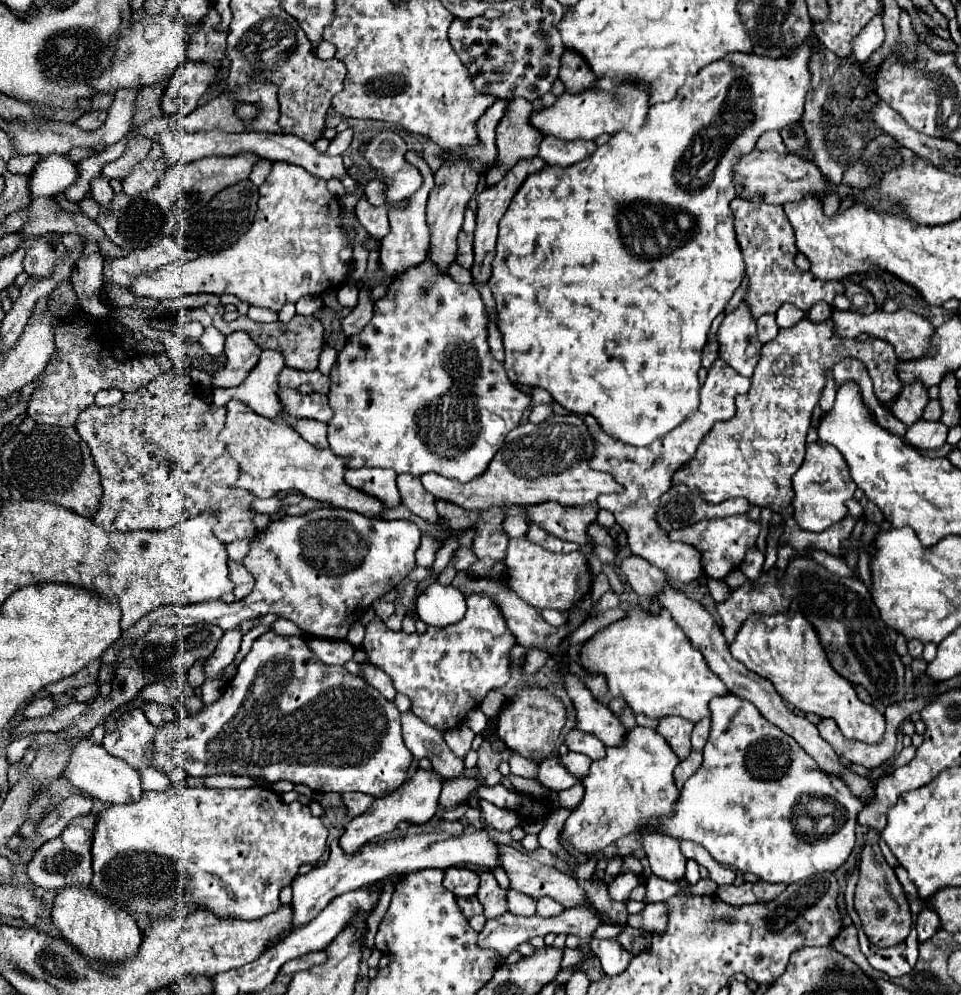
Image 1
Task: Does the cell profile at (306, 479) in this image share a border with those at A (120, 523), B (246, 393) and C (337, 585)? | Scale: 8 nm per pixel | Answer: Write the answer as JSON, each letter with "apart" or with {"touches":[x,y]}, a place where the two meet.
{"A":{"touches":[233,458]},"B":{"touches":[252,409]},"C":{"touches":[359,512]}}

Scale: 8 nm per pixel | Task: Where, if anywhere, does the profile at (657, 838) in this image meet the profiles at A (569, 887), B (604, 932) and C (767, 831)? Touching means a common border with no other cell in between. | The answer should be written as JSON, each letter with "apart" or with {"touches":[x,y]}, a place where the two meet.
{"A":"apart","B":"apart","C":{"touches":[663,831]}}

